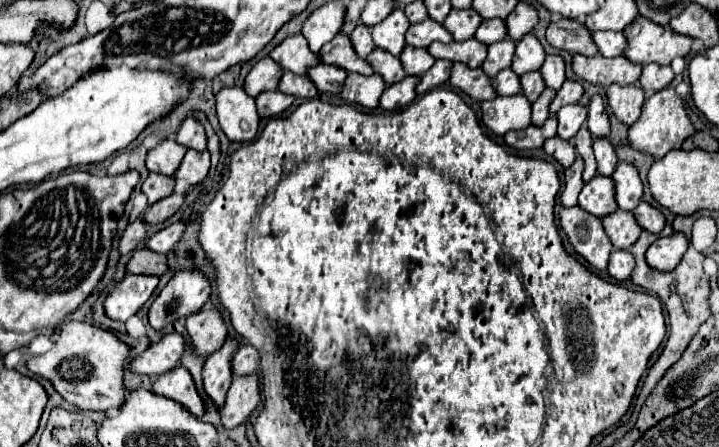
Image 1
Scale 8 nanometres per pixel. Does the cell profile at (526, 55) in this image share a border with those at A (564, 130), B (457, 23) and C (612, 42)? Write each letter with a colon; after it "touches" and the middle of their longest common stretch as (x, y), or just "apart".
A: apart
B: apart
C: apart

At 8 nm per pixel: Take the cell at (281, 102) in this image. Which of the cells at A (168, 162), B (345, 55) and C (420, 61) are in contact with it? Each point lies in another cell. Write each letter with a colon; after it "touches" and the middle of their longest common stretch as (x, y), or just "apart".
A: apart
B: apart
C: apart

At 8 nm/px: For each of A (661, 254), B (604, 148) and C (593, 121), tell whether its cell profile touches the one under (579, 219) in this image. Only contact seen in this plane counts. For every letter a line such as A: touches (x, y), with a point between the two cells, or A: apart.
A: apart
B: apart
C: apart

